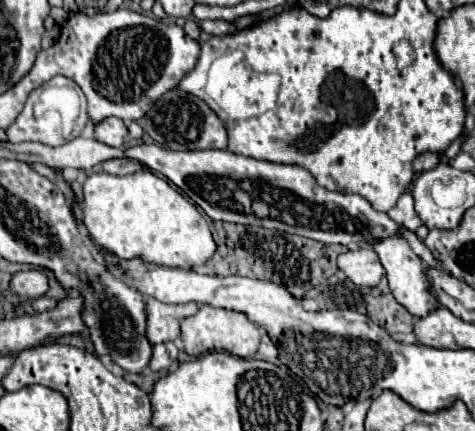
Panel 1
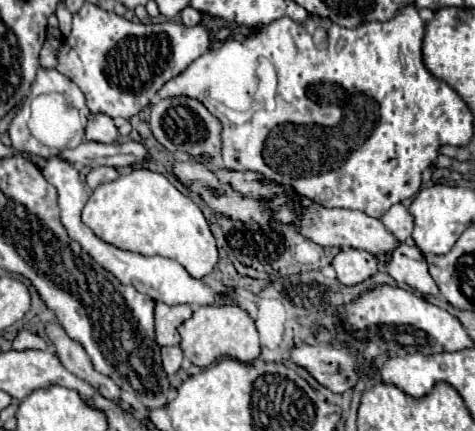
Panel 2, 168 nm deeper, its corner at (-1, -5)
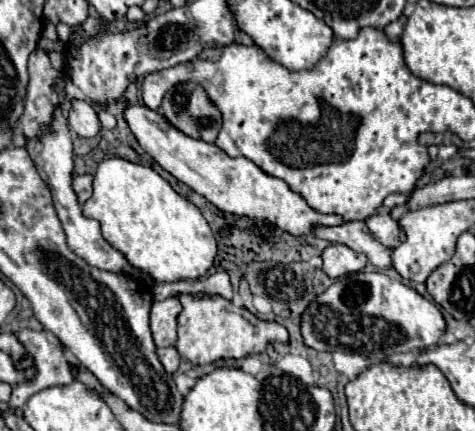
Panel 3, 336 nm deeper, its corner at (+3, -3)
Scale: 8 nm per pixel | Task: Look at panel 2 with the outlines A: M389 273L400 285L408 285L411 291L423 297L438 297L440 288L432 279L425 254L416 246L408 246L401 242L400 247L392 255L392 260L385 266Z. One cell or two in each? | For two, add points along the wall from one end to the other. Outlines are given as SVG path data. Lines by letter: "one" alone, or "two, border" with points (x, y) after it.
A: one

